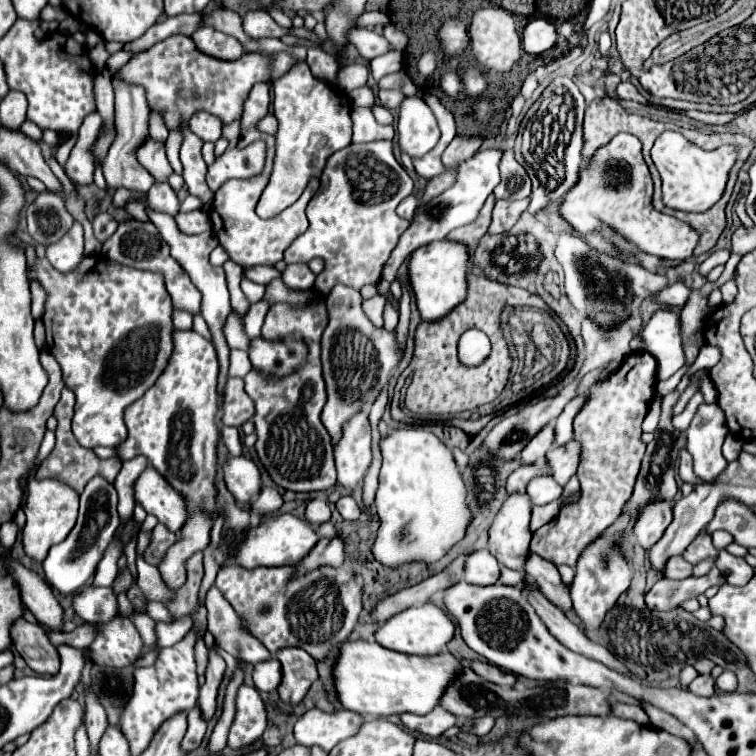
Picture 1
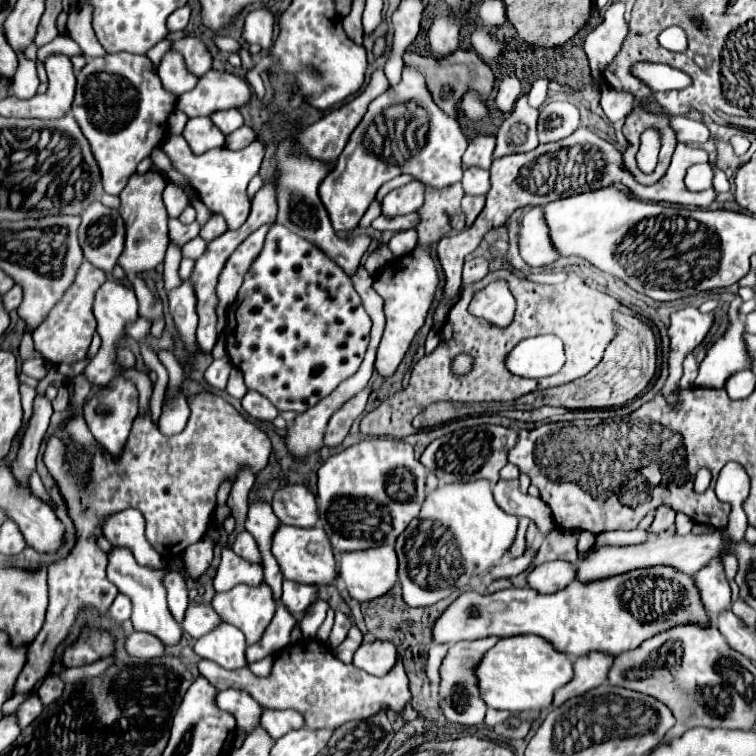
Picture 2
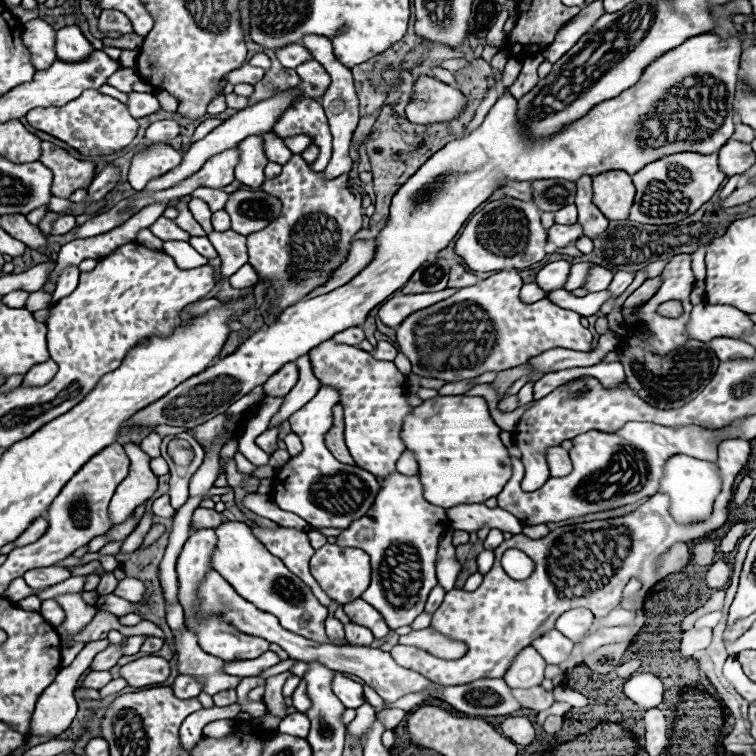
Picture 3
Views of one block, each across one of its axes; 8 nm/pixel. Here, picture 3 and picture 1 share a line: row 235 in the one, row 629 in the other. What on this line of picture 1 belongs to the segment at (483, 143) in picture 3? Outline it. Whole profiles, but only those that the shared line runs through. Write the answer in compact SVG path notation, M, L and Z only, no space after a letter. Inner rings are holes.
M426 602L422 606L404 610L402 614L386 620L376 632L376 642L382 644L384 648L404 652L404 654L432 656L432 654L440 654L444 646L454 638L454 634L456 634L456 622L448 616L448 612L444 612L432 602Z

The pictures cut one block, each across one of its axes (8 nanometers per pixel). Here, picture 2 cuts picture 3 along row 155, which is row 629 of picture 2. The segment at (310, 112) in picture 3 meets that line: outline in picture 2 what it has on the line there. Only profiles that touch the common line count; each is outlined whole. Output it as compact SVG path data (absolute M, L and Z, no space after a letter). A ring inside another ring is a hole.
M329 608L326 614L326 618L319 628L316 638L320 642L326 642L328 640L330 632L332 630L333 624L334 624L334 617L335 617L335 612L332 608Z

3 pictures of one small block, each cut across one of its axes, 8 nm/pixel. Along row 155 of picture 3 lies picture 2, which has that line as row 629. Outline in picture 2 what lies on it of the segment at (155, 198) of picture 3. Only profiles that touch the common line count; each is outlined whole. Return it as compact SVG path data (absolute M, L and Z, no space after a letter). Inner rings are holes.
M220 624L216 630L210 634L202 636L194 652L200 658L212 660L226 670L236 670L236 668L246 668L246 638L244 634L230 624Z

